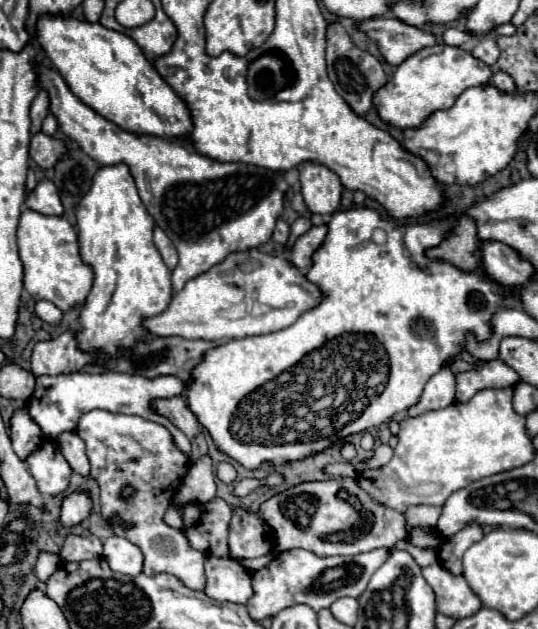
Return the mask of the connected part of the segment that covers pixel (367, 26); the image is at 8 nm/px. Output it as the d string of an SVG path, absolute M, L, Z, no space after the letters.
M373 17L365 19L357 25L369 39L373 39L379 47L383 59L397 67L403 59L417 53L427 45L435 45L437 37L423 27L413 27L395 17Z

